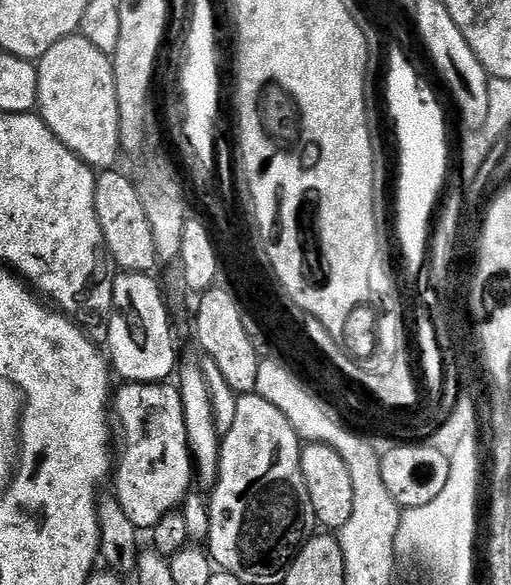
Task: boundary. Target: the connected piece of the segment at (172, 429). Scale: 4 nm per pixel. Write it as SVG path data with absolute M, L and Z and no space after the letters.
M177 383L121 385L123 388L113 393L112 416L116 421L116 432L122 435L122 445L116 448L116 463L112 468L112 493L135 528L153 530L158 522L170 512L181 509L186 496L192 491L194 462L190 457L188 430L184 426L184 402L180 402Z

